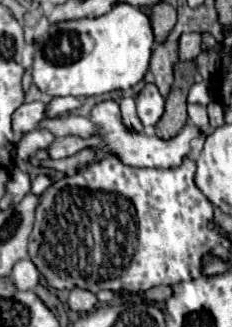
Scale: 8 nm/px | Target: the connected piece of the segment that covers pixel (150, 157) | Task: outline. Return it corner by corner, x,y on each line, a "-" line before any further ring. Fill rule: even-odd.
109,99
109,101
101,101
93,107
89,119
93,123
99,125
99,133
103,137
103,151
117,155
123,163
131,165
131,167
177,167
183,157
187,157
191,153
189,147
189,139
201,135
199,129
191,123
187,123
179,135
175,135
173,139
159,139
157,135
147,135
147,133
135,133
135,131
127,131
121,123
121,113
119,113
119,103

